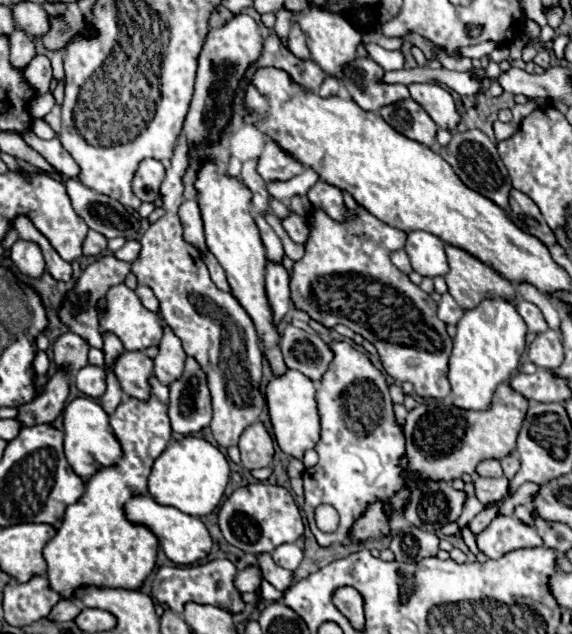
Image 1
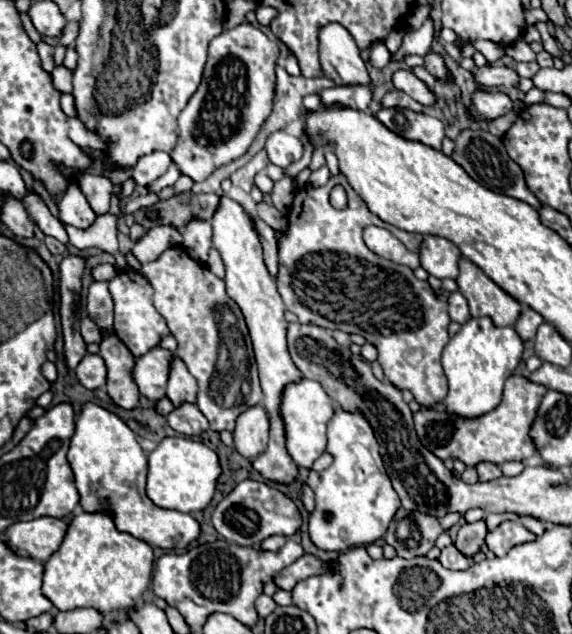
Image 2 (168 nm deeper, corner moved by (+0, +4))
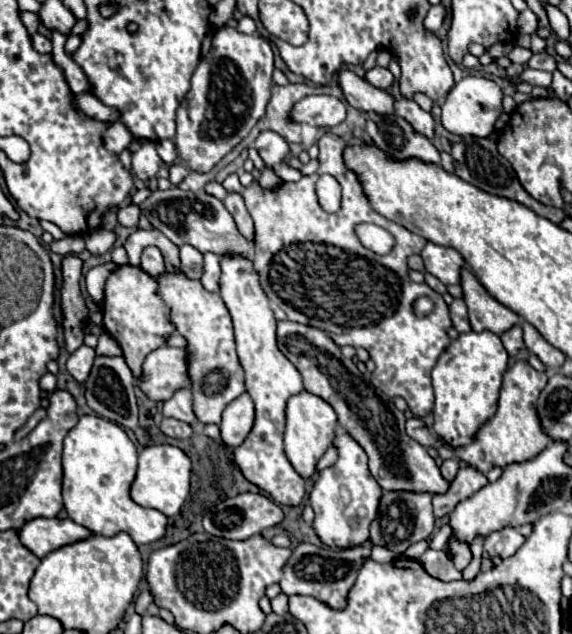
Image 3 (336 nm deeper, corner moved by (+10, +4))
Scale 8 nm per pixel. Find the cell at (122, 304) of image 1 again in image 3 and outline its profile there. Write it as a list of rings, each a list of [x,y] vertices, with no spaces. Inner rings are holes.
[[[118,266],[106,280],[104,288],[104,330],[120,344],[124,352],[124,360],[138,382],[142,376],[144,358],[166,344],[166,338],[174,332],[174,324],[170,320],[170,306],[158,296],[158,280],[146,274],[136,266]]]

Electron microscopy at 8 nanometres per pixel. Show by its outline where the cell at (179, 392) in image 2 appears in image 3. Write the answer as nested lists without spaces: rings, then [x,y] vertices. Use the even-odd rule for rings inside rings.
[[[182,388],[170,400],[166,400],[164,402],[164,416],[170,416],[170,418],[182,420],[190,426],[196,426],[198,418],[194,416],[194,410],[192,410],[192,392],[188,388]]]

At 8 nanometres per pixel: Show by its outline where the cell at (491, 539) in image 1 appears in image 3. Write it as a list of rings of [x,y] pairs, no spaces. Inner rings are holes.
[[[502,528],[498,532],[492,532],[484,540],[484,550],[490,556],[510,558],[522,544],[524,544],[524,536],[516,528]]]

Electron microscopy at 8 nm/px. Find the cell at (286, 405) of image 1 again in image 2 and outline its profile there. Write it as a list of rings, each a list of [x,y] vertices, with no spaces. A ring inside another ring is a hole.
[[[302,378],[300,382],[290,382],[282,390],[280,416],[284,420],[284,430],[286,430],[286,448],[296,466],[310,470],[314,460],[326,450],[326,422],[332,418],[332,412],[334,408],[330,396],[314,380]]]

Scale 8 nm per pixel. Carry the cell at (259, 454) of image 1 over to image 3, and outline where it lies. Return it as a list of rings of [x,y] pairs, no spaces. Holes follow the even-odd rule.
[[[244,392],[238,398],[234,398],[222,412],[222,422],[220,422],[222,440],[228,446],[236,448],[248,436],[252,424],[254,424],[254,402],[250,394]]]

